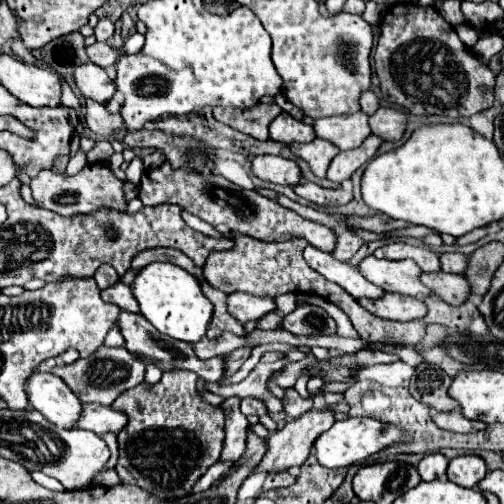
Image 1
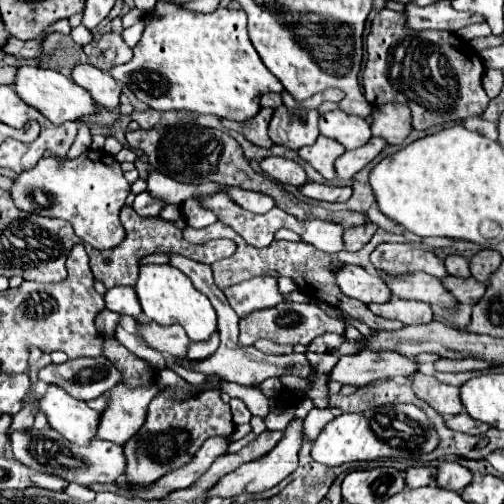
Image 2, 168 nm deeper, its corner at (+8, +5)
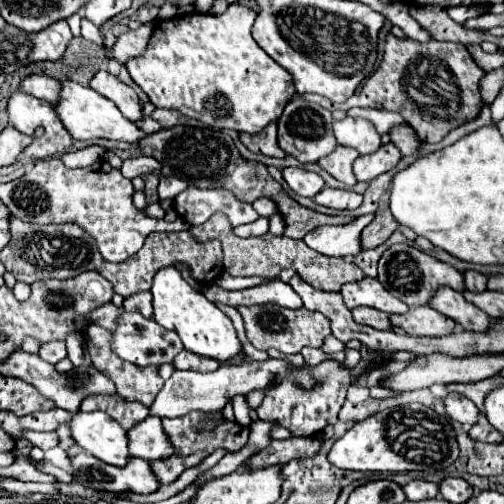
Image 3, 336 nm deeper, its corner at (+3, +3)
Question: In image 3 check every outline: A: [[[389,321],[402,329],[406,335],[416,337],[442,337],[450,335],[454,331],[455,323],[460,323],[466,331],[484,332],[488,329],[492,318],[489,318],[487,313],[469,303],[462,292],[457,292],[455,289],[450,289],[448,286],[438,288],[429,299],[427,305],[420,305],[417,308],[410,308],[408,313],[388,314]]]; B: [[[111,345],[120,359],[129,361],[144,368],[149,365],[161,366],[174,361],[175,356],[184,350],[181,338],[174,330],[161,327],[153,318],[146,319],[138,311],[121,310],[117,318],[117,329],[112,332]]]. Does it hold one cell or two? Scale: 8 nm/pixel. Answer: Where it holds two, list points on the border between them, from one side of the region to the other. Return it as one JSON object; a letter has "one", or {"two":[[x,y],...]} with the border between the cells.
{"A":{"two":[[427,304],[442,313],[456,321]]},"B":"one"}

